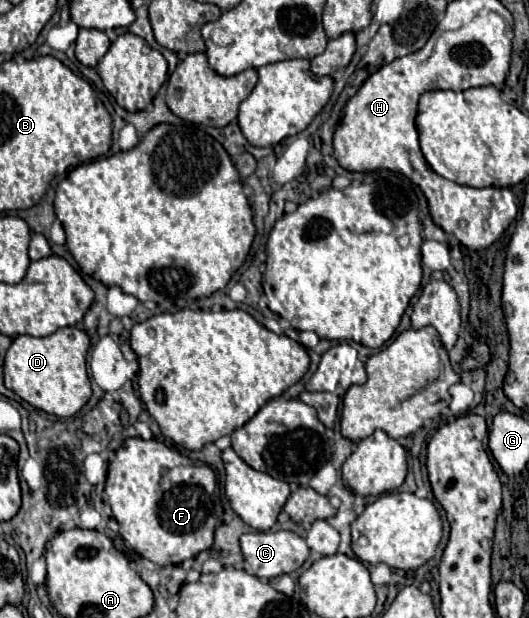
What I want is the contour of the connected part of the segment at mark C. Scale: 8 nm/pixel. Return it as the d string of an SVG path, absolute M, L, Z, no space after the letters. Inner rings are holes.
M287 530L277 532L251 532L241 536L241 552L244 558L244 569L257 578L275 578L281 574L291 574L301 568L309 556L309 546L301 536Z

